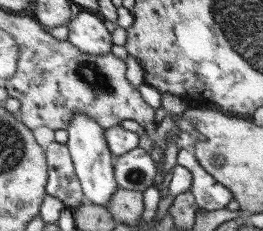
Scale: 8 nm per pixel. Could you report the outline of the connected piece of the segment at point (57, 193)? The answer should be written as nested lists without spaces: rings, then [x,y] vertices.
[[[51,142],[45,148],[45,160],[47,160],[45,196],[57,198],[71,212],[75,212],[79,206],[85,206],[87,198],[77,180],[69,148],[65,144]]]

